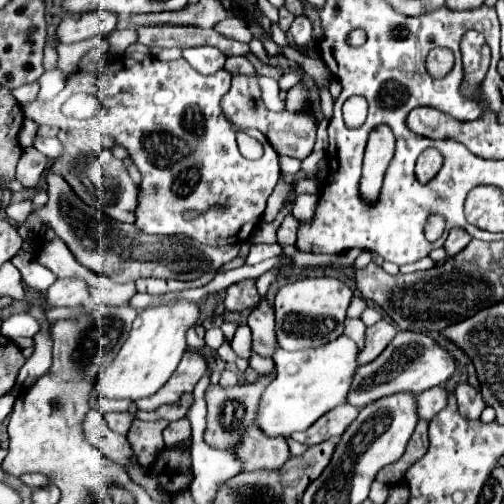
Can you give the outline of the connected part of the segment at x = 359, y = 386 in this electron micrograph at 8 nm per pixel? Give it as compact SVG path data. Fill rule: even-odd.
M400 331L378 359L358 369L348 403L356 407L364 407L366 403L372 403L374 399L380 399L398 391L422 393L434 385L446 383L452 377L454 369L456 369L456 361L452 353L444 349L442 345L438 345L432 337L422 335L422 333Z

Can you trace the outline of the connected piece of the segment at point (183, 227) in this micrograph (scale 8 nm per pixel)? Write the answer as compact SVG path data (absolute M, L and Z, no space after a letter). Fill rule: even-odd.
M128 55L116 57L110 65L106 65L100 73L86 73L86 75L72 75L66 81L64 99L76 91L88 91L100 99L100 113L108 115L108 133L122 145L130 161L142 173L142 189L138 197L138 211L136 211L136 227L142 233L150 235L186 235L194 241L206 245L238 245L246 241L260 221L266 201L272 195L278 177L278 153L270 147L268 139L260 131L248 131L250 137L258 139L264 147L264 155L256 161L250 161L240 155L236 145L236 129L226 123L226 117L220 109L220 99L226 93L226 83L230 83L232 75L226 69L220 69L212 75L202 75L194 71L186 59L162 61L156 57L148 57L144 61L136 61ZM110 79L124 79L122 85L110 85ZM212 205L226 207L224 211L210 209ZM184 213L200 213L196 219L186 219Z

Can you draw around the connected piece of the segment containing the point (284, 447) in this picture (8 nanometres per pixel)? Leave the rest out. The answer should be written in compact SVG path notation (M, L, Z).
M248 427L238 457L244 461L244 471L274 471L290 459L290 449L284 437L268 437L258 427Z

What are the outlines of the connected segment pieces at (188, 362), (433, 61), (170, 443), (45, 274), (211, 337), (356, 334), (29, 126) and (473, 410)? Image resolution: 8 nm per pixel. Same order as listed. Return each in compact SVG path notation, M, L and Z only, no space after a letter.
M186 351L174 375L166 381L166 385L160 391L156 391L150 399L138 399L136 409L138 411L156 411L160 405L176 403L182 393L194 389L194 385L204 375L204 371L206 371L204 355L198 351Z
M436 47L430 51L426 65L428 65L430 75L442 77L442 75L446 75L446 73L450 71L450 67L454 65L454 55L448 48Z
M184 417L184 419L178 419L178 421L172 421L164 433L164 445L166 447L174 447L174 443L180 443L182 439L188 439L190 437L190 421Z
M20 251L11 262L20 271L22 280L28 287L34 287L38 291L46 291L56 281L54 273L48 271L46 267L42 267L32 255L26 255Z
M208 329L204 341L206 341L206 345L208 345L212 351L216 351L216 349L224 343L224 335L222 335L220 329Z
M346 319L344 335L354 339L358 343L358 347L364 349L364 345L366 345L366 325L360 319Z
M24 121L24 125L22 125L18 134L19 145L22 148L30 147L34 143L36 131L38 131L38 125L34 121Z
M462 383L454 389L458 399L458 411L466 419L480 419L480 413L486 409L486 401L482 399L480 389L474 389L470 383Z

